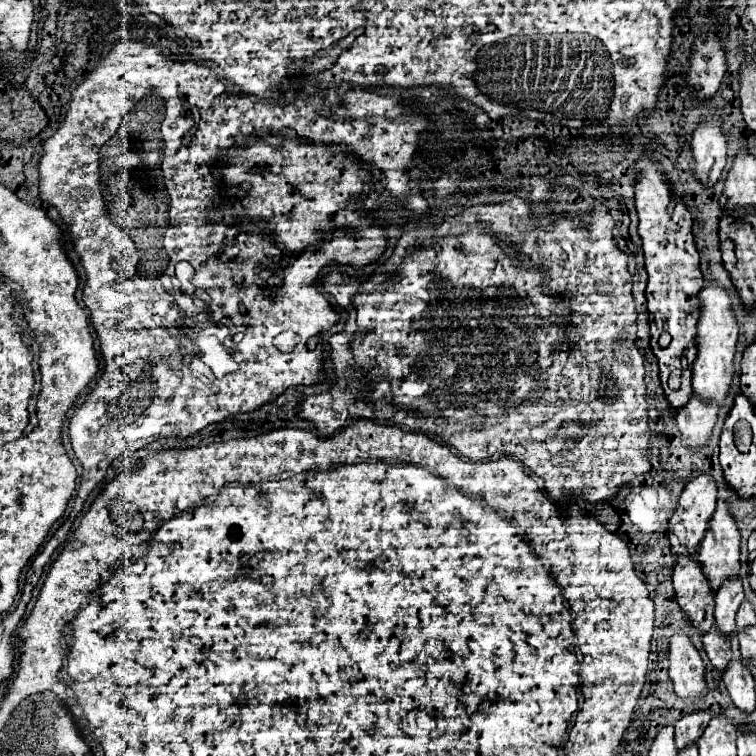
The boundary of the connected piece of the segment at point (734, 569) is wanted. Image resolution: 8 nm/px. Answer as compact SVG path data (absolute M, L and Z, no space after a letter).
M719 500L697 554L713 590L717 590L725 578L739 574L739 540L737 520L731 516L727 502Z

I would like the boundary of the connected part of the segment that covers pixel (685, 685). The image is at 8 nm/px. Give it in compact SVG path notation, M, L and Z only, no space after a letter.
M673 634L669 638L669 678L675 684L677 696L685 700L695 700L707 692L703 678L705 664L687 634Z

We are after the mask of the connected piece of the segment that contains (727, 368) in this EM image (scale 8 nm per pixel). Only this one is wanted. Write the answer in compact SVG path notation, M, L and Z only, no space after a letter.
M707 282L701 292L697 294L699 298L699 320L697 320L697 358L693 360L693 392L699 394L705 400L715 400L717 404L723 402L731 376L733 376L733 354L737 346L737 318L731 308L731 296L729 290L721 284Z

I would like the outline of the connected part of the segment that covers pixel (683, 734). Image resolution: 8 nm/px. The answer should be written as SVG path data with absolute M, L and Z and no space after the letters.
M695 710L685 714L683 718L679 718L675 722L675 742L677 748L685 748L691 742L697 742L703 728L709 724L711 720L711 710Z

